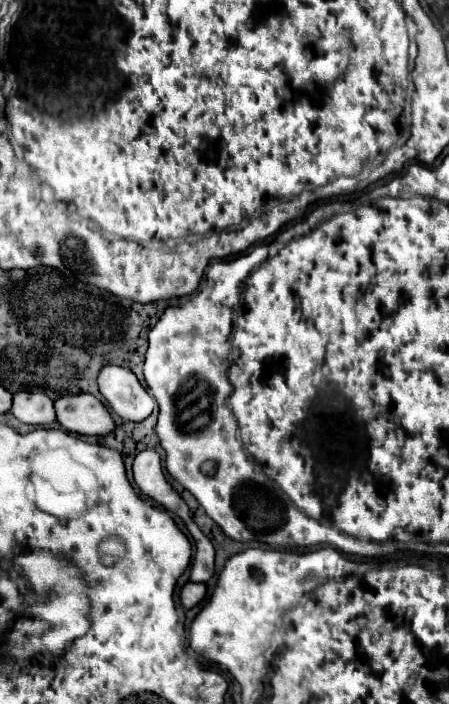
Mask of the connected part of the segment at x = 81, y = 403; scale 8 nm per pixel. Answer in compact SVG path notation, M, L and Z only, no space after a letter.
M90 393L62 395L54 401L58 423L78 435L108 435L114 421L108 409Z

